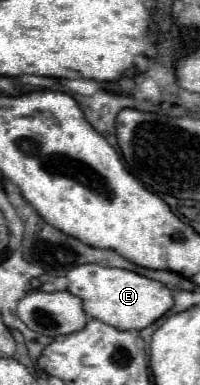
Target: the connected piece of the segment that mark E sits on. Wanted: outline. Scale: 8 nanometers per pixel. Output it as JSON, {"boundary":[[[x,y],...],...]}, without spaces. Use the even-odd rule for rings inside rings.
{"boundary":[[[95,263],[77,265],[67,273],[67,281],[69,281],[67,289],[83,299],[83,307],[87,315],[123,331],[131,331],[131,329],[141,331],[151,323],[155,323],[173,307],[171,291],[163,283],[127,269],[101,267]]]}

